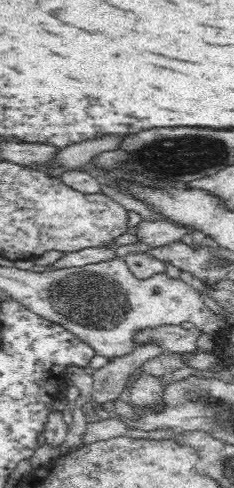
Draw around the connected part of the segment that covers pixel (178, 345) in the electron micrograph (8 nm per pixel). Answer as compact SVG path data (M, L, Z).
M164 325L137 333L136 341L148 337L158 341L166 351L191 352L197 348L196 340L202 332L195 325L192 325L191 329L184 329L179 325Z

